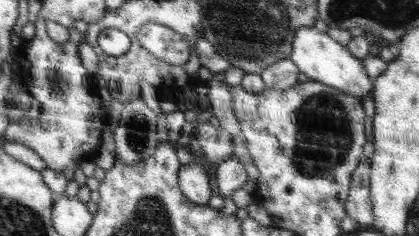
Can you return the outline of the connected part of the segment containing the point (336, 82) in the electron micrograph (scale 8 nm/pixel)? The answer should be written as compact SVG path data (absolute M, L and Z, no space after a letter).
M313 26L296 30L289 58L301 71L303 79L316 80L330 87L344 90L360 101L363 101L366 95L373 94L370 75L367 74L363 62L356 59L345 45L334 41L326 32L320 32Z

